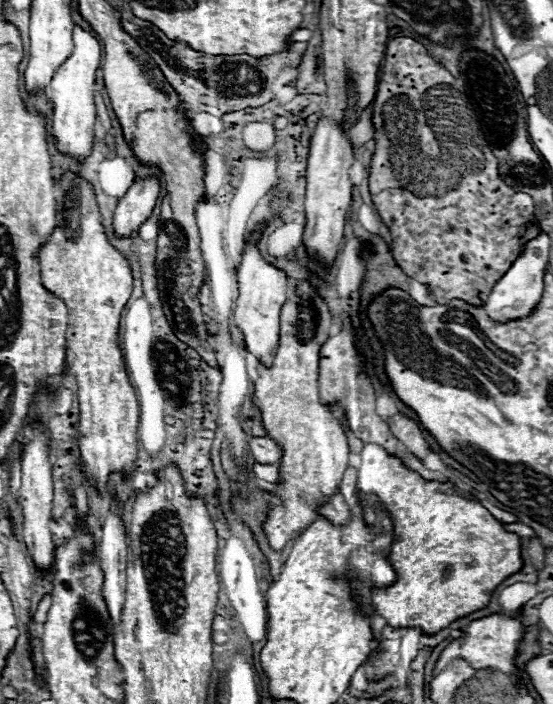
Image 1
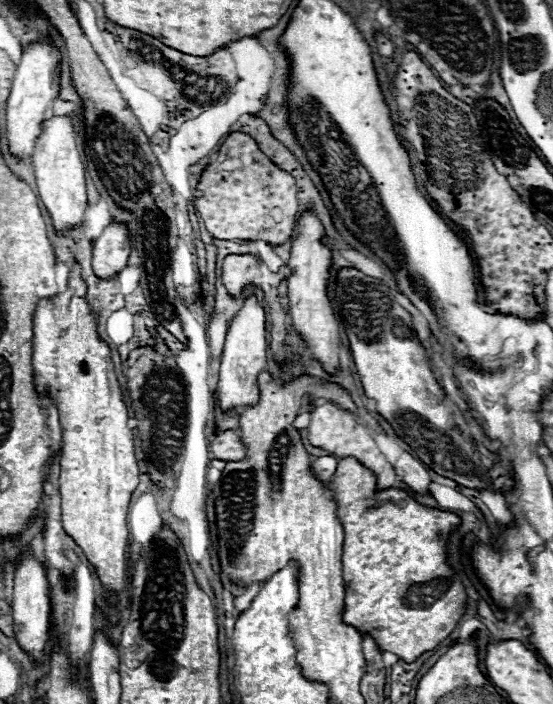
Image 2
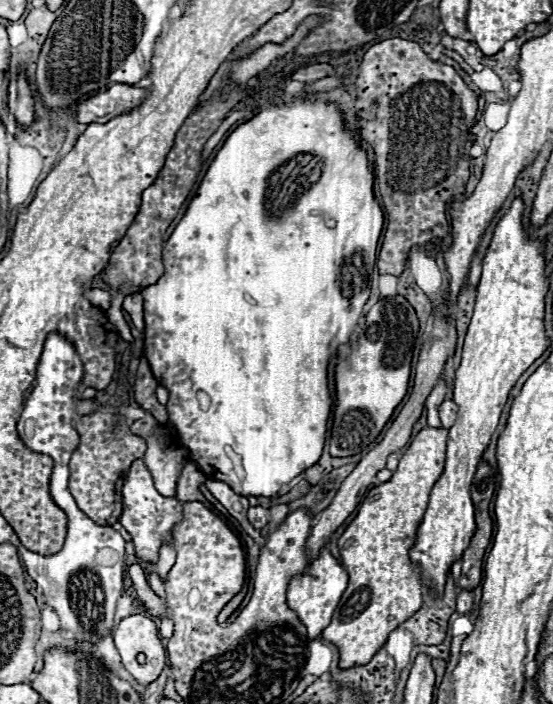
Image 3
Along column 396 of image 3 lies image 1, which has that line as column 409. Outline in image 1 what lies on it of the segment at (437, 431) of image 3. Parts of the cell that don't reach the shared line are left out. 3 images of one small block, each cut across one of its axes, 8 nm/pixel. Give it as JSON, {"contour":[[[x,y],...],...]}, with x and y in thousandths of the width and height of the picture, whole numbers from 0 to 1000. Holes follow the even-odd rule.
{"contour":[[[662,631],[655,639],[655,656],[647,662],[647,696],[658,702],[680,702],[712,739],[716,770],[705,798],[716,810],[716,827],[698,838],[673,841],[680,872],[698,878],[698,884],[712,892],[763,892],[767,901],[788,901],[828,878],[882,861],[897,832],[919,818],[940,813],[948,804],[940,761],[911,753],[911,741],[893,736],[861,710],[861,705],[814,696],[814,690],[814,685],[767,682],[756,670],[734,665],[720,648],[702,645],[684,631]]]}

